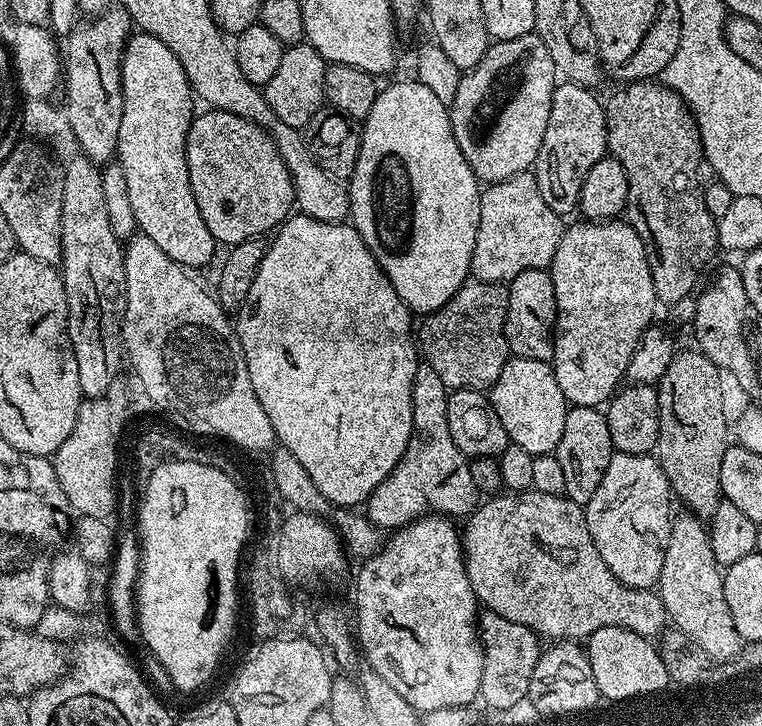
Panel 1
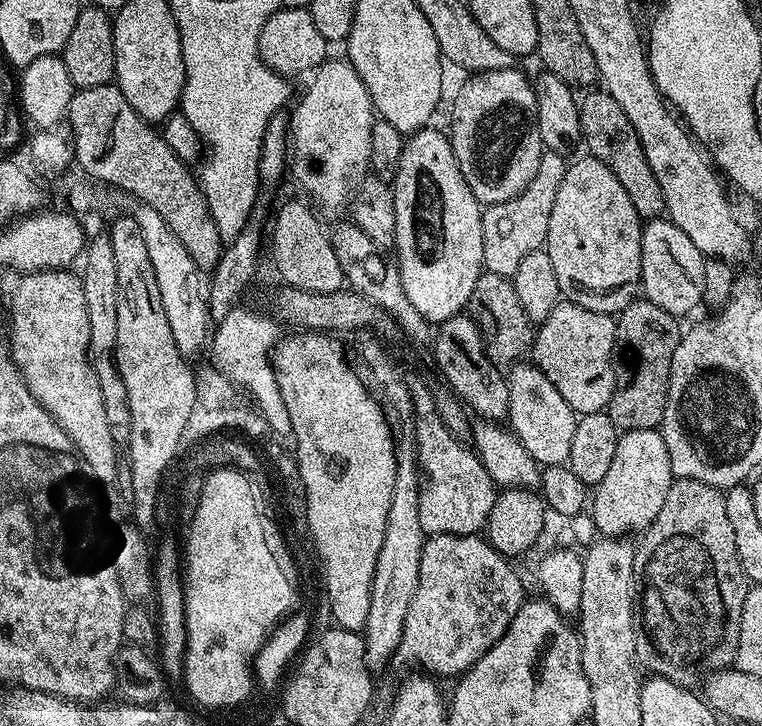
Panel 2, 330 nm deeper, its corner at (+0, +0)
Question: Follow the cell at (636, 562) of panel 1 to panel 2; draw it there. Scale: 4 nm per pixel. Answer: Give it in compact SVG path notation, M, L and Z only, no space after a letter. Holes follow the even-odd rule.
M657 429L623 433L614 462L610 462L610 470L606 470L606 478L595 485L590 496L590 511L597 533L604 538L624 538L632 534L628 532L643 533L654 518L658 518L658 510L662 510L662 502L666 502L673 479L666 442Z

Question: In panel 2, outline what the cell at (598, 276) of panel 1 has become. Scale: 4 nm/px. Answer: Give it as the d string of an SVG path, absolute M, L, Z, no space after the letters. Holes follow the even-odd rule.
M561 302L539 325L530 345L530 356L542 374L554 382L573 412L583 414L607 409L616 385L615 350L616 320L609 313Z

